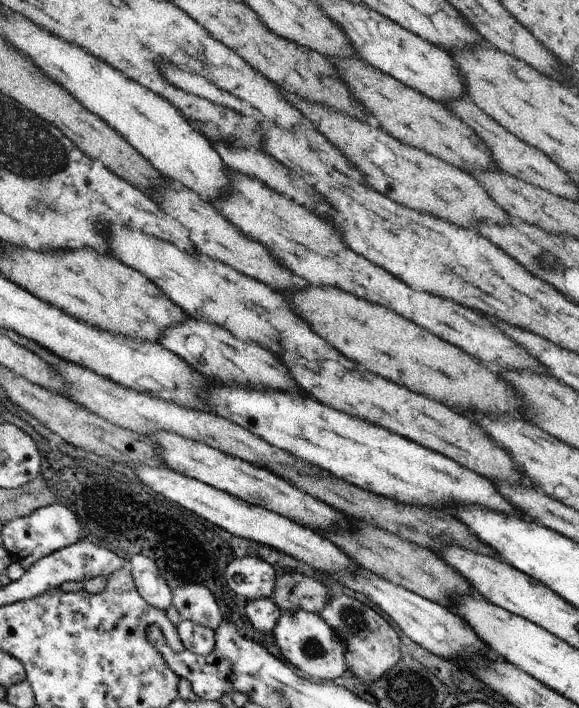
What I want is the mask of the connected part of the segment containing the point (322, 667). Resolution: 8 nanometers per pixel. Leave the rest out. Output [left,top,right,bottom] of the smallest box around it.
[272,609,349,681]

